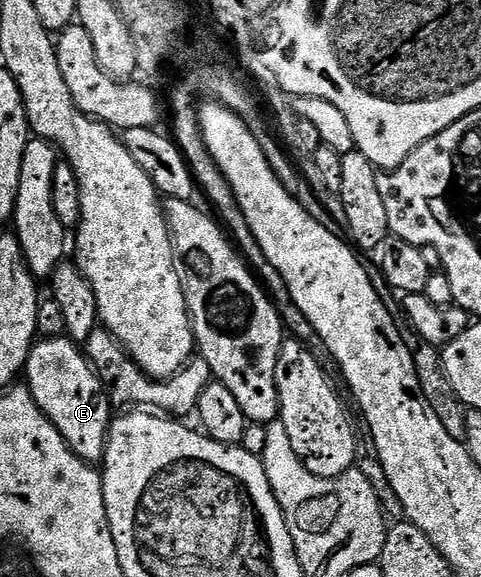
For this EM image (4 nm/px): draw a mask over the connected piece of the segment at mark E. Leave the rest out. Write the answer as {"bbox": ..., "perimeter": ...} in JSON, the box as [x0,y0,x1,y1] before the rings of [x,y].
{"bbox":[22,336,114,463],"perimeter":[[[67,336],[37,341],[22,374],[23,377],[28,377],[26,385],[38,408],[42,408],[54,428],[62,432],[68,447],[86,463],[103,463],[114,410],[96,369],[88,363],[83,349]]]}

